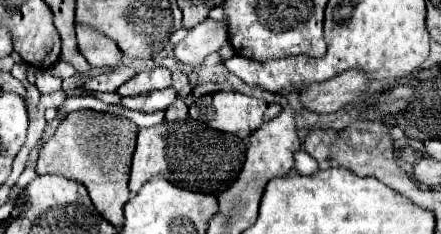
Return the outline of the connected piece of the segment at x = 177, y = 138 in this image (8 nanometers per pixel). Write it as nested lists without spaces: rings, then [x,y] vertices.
[[[193,119],[185,121],[163,121],[153,127],[139,129],[137,135],[137,149],[133,155],[133,167],[131,167],[131,177],[129,177],[129,191],[135,195],[145,181],[149,181],[153,175],[163,175],[167,181],[181,189],[197,191],[197,193],[209,193],[209,195],[219,195],[225,191],[231,183],[231,179],[237,179],[237,173],[241,171],[241,139],[229,133],[213,131],[211,127],[205,127],[205,123],[197,123]]]

